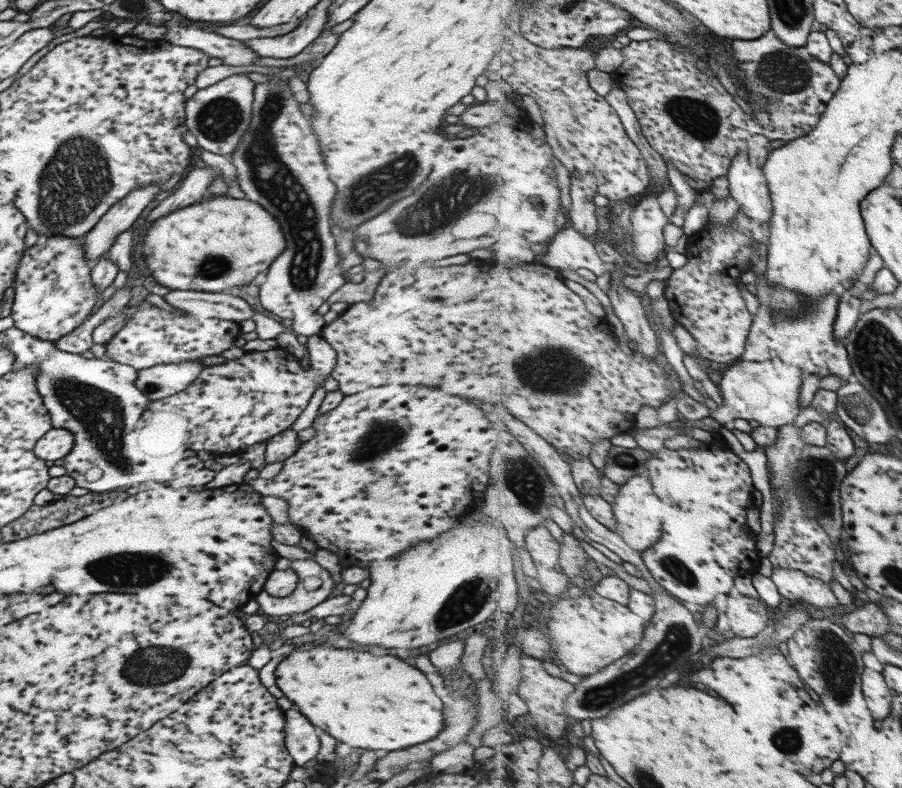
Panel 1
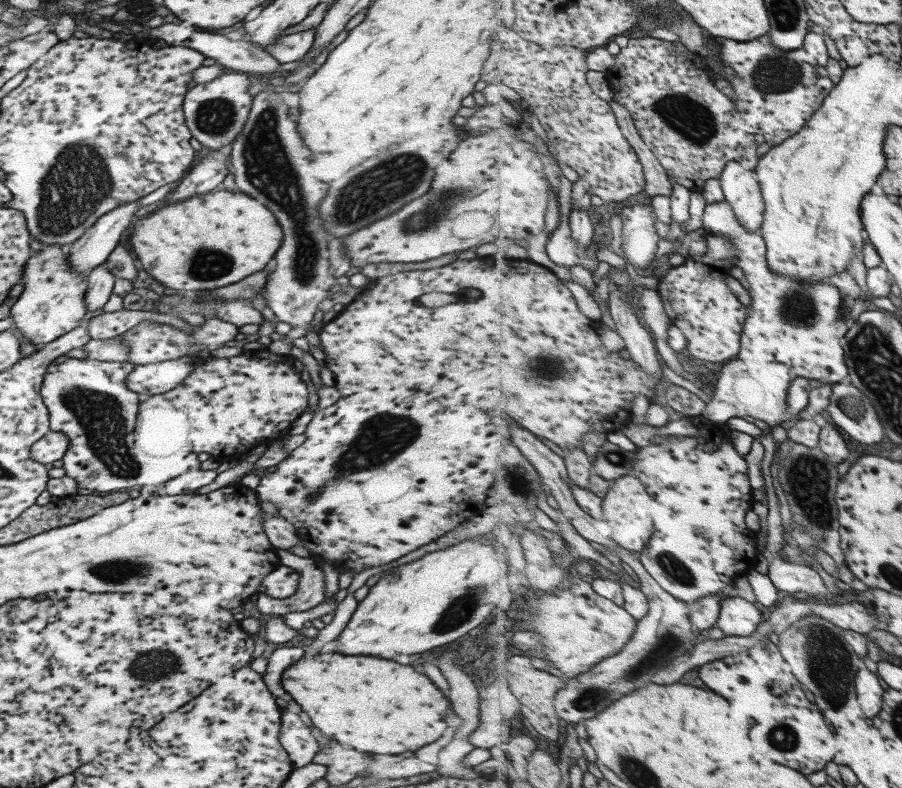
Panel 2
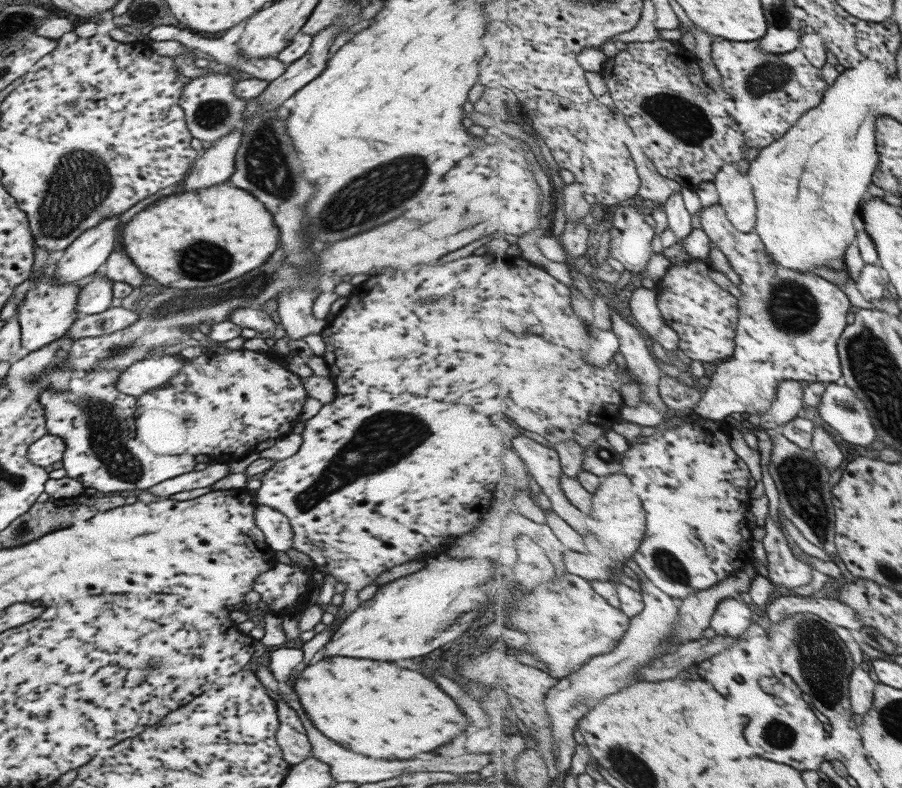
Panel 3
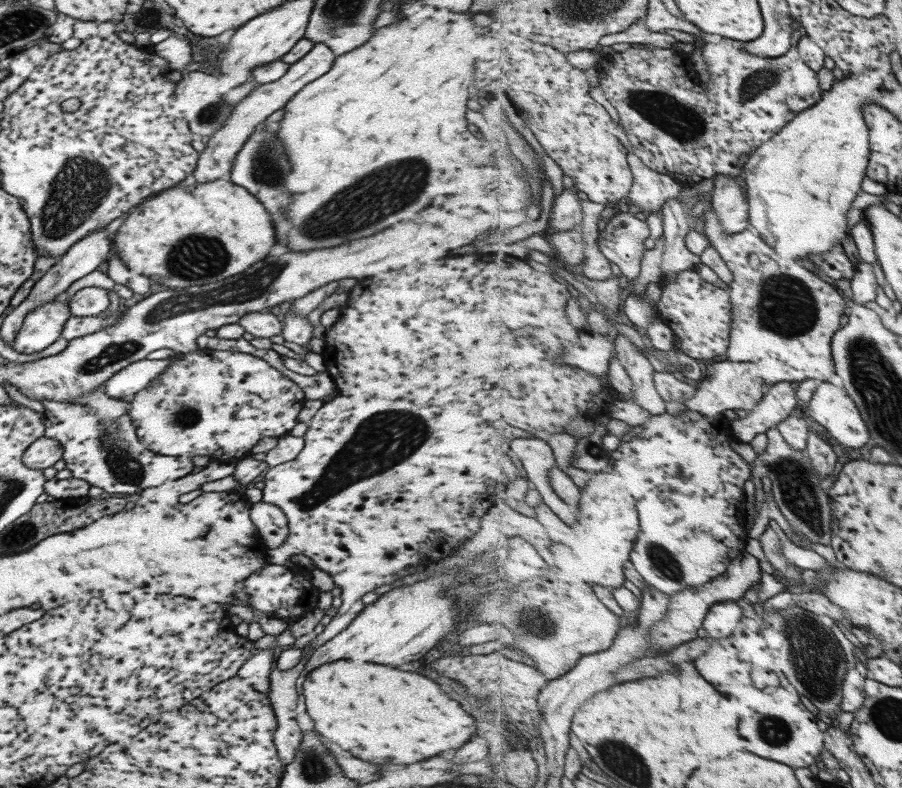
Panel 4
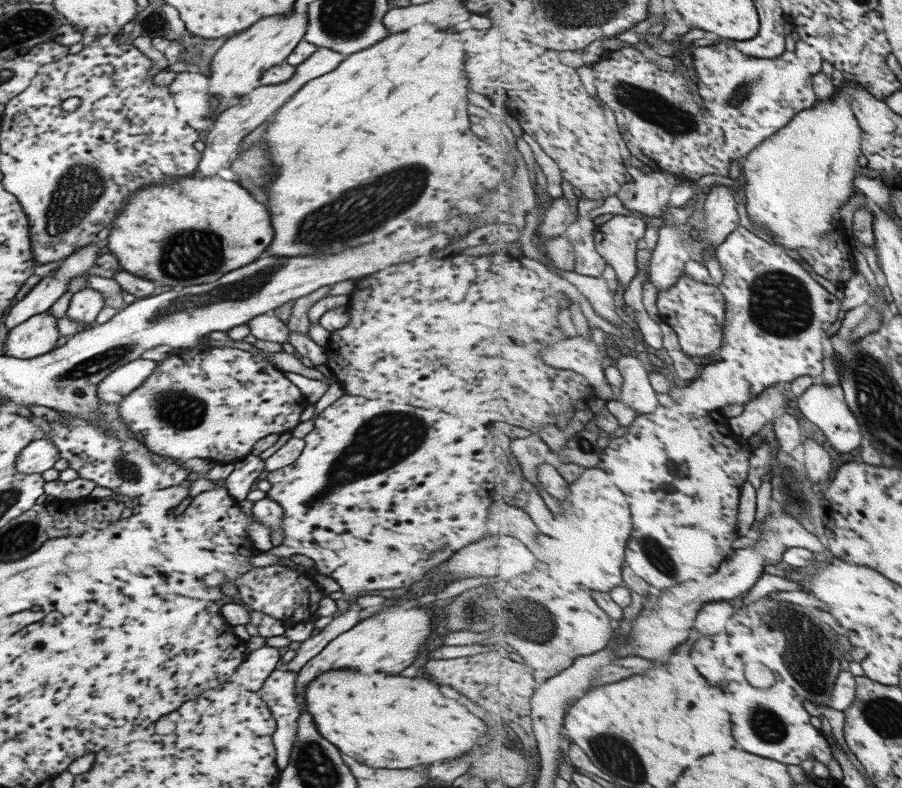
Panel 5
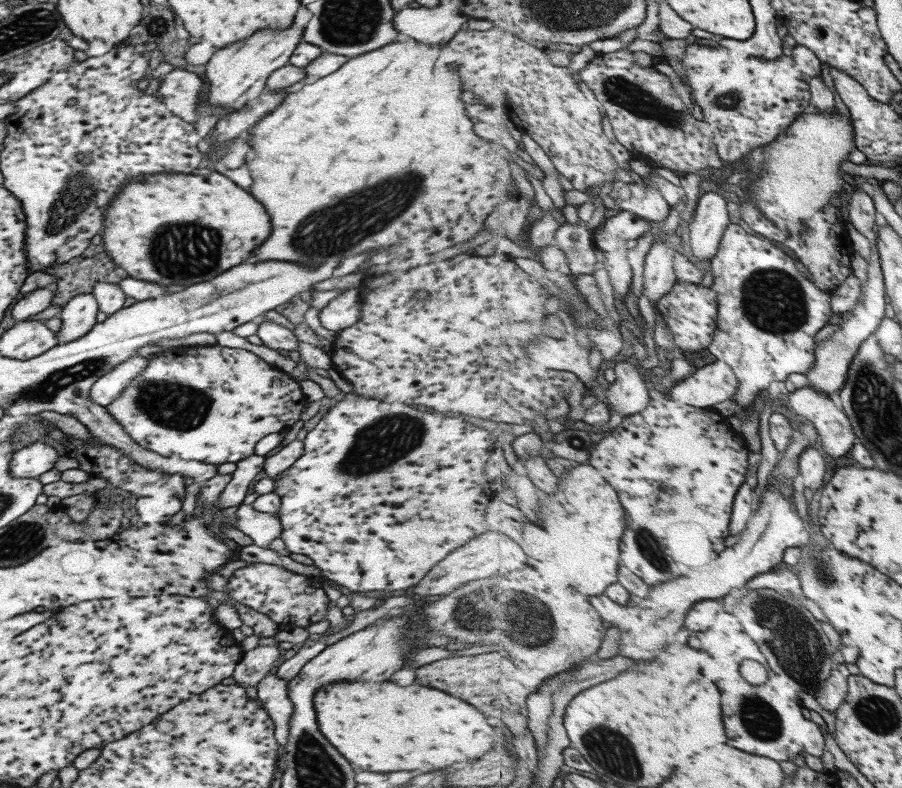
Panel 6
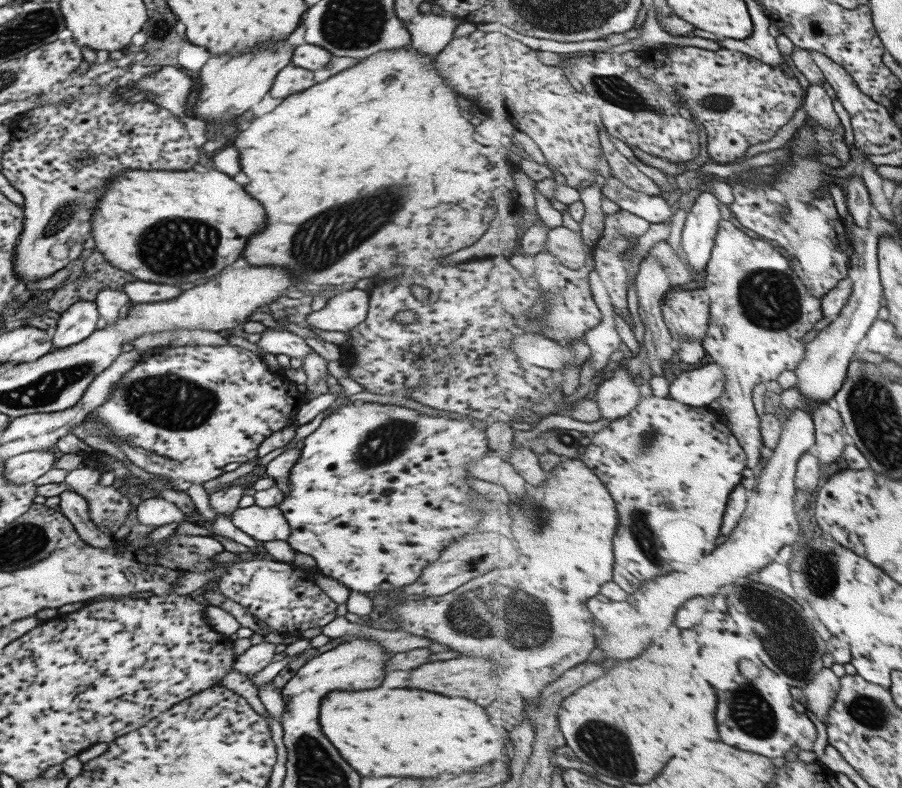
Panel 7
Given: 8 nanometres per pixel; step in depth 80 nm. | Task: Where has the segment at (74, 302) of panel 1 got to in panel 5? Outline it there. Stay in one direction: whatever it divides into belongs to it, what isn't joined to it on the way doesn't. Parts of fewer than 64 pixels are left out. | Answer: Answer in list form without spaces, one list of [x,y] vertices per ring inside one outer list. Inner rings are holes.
[[[47,311],[27,317],[6,334],[3,343],[4,354],[27,359],[49,352],[60,337],[55,324],[57,319]]]

